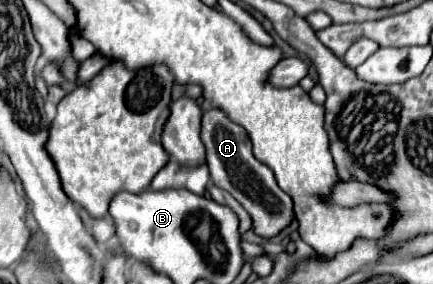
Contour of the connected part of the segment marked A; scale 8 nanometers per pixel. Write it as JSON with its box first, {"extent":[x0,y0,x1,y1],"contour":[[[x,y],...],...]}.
{"extent":[200,108,294,240],"contour":[[[210,108],[202,114],[200,138],[206,148],[206,164],[210,170],[210,180],[214,182],[214,186],[230,192],[246,208],[246,212],[252,216],[254,232],[260,238],[266,240],[274,238],[292,224],[294,220],[292,198],[282,188],[278,188],[272,170],[254,158],[252,142],[244,132],[244,128],[232,122],[224,110]]]}

